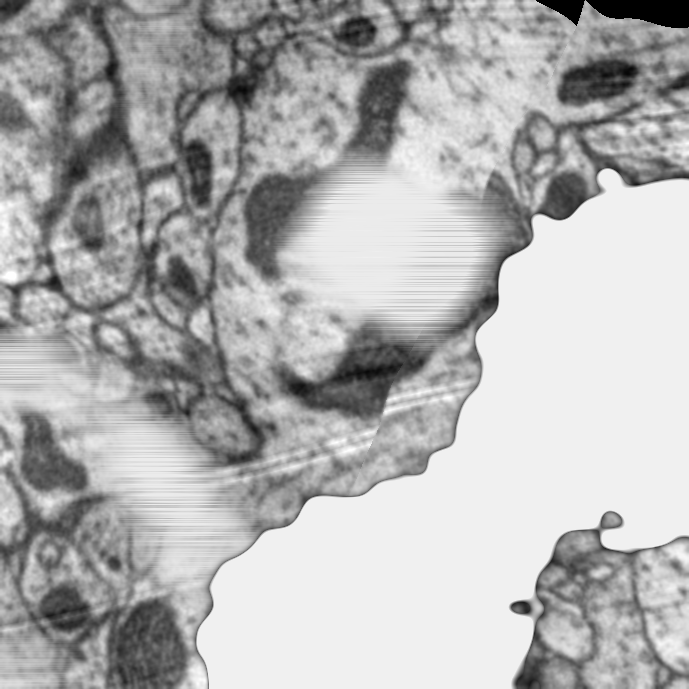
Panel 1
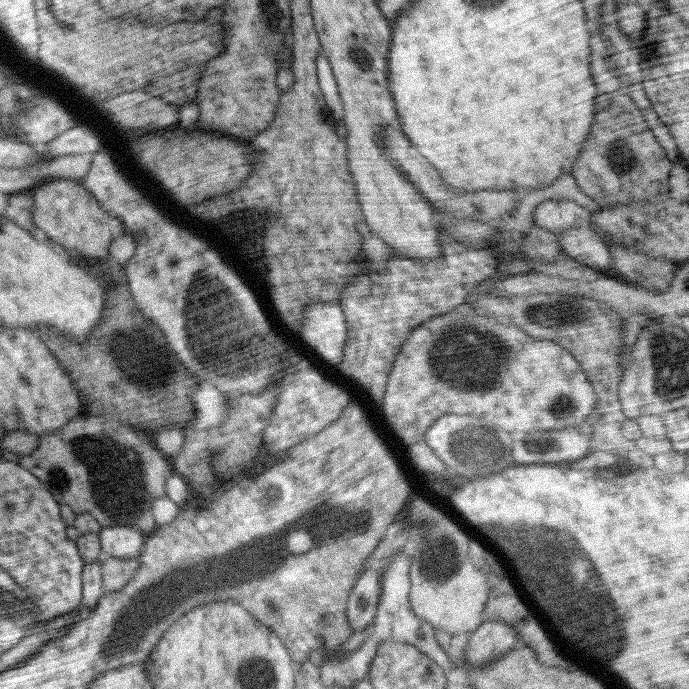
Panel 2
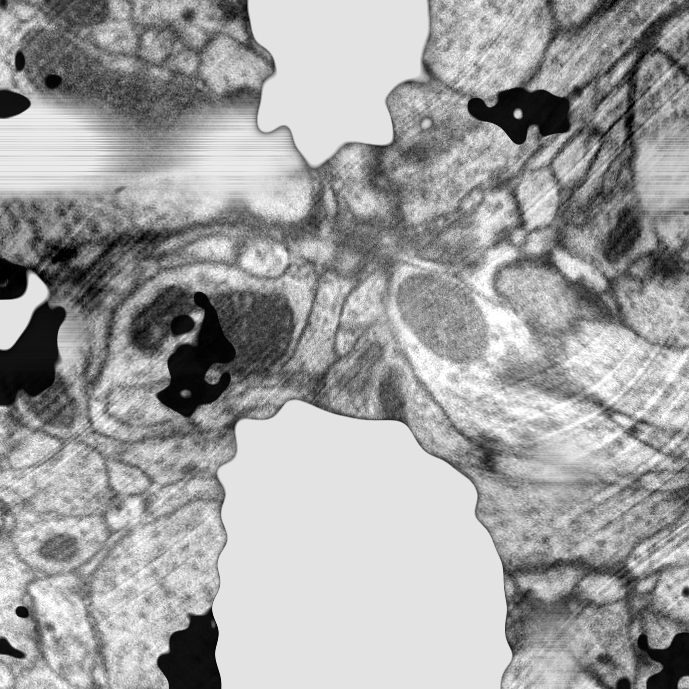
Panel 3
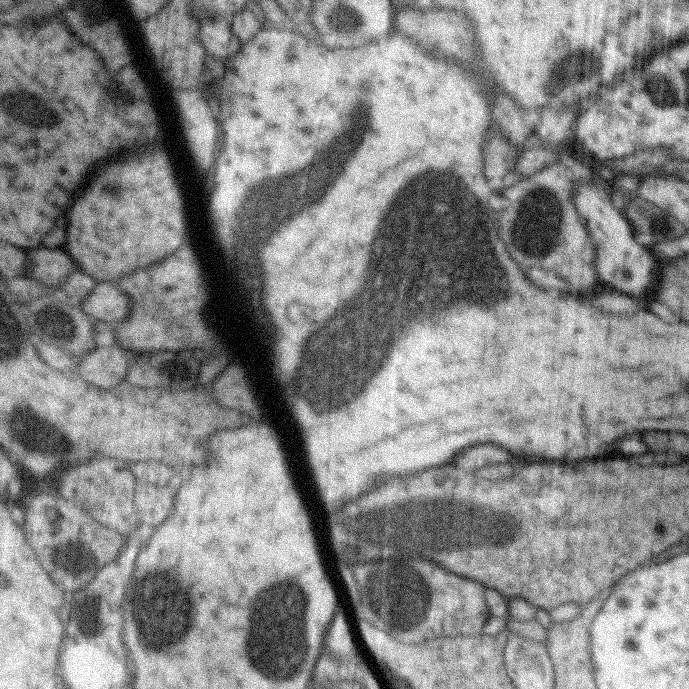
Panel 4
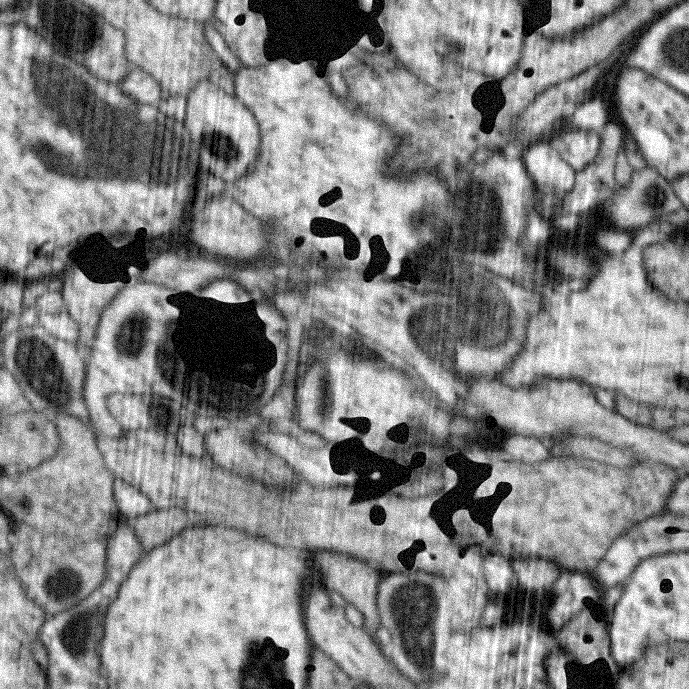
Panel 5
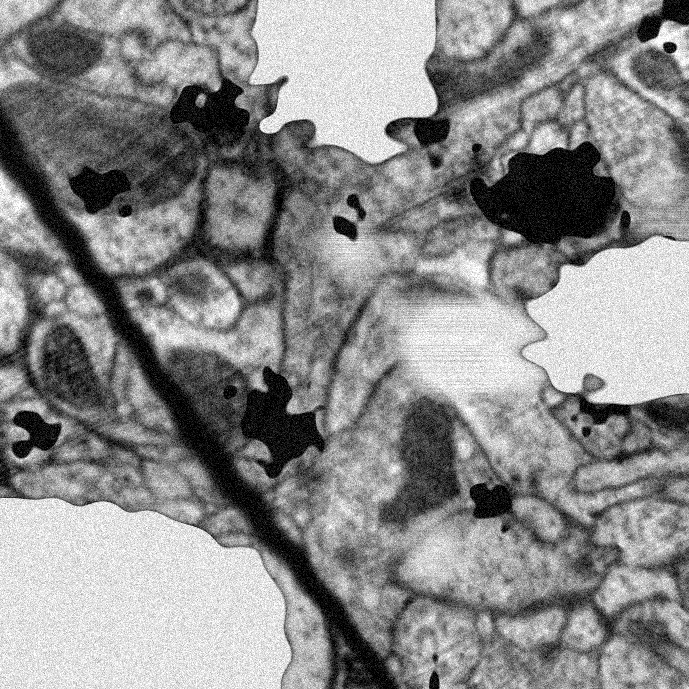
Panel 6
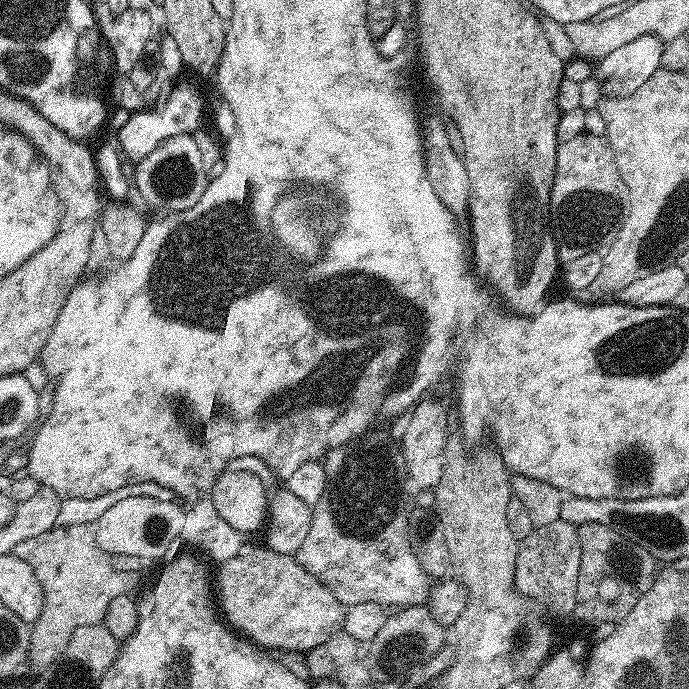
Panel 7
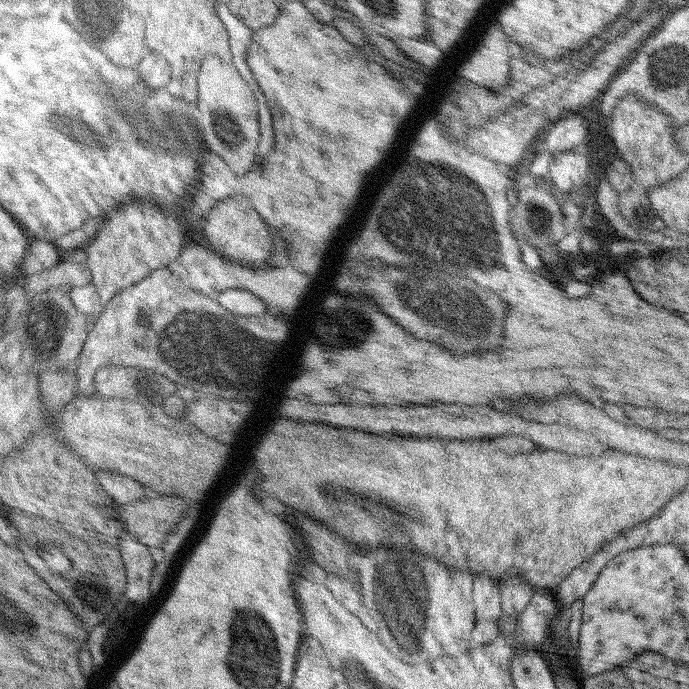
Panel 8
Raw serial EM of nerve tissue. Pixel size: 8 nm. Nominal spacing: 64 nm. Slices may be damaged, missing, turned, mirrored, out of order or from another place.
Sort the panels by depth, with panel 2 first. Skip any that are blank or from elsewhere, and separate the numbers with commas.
2, 6, 3, 5, 8, 7, 4, 1

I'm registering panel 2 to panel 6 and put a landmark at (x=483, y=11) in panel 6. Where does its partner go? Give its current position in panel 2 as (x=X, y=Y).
(x=185, y=649)

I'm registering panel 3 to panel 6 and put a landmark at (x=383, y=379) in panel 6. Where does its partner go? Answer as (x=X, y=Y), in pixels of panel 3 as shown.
(x=370, y=327)

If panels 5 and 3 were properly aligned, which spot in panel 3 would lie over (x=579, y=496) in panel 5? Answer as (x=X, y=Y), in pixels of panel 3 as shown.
(x=604, y=512)

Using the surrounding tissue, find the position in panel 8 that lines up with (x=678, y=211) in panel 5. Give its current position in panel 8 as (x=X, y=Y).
(x=659, y=231)

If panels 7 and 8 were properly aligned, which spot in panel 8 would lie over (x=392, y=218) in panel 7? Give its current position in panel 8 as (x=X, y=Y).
(x=439, y=365)

